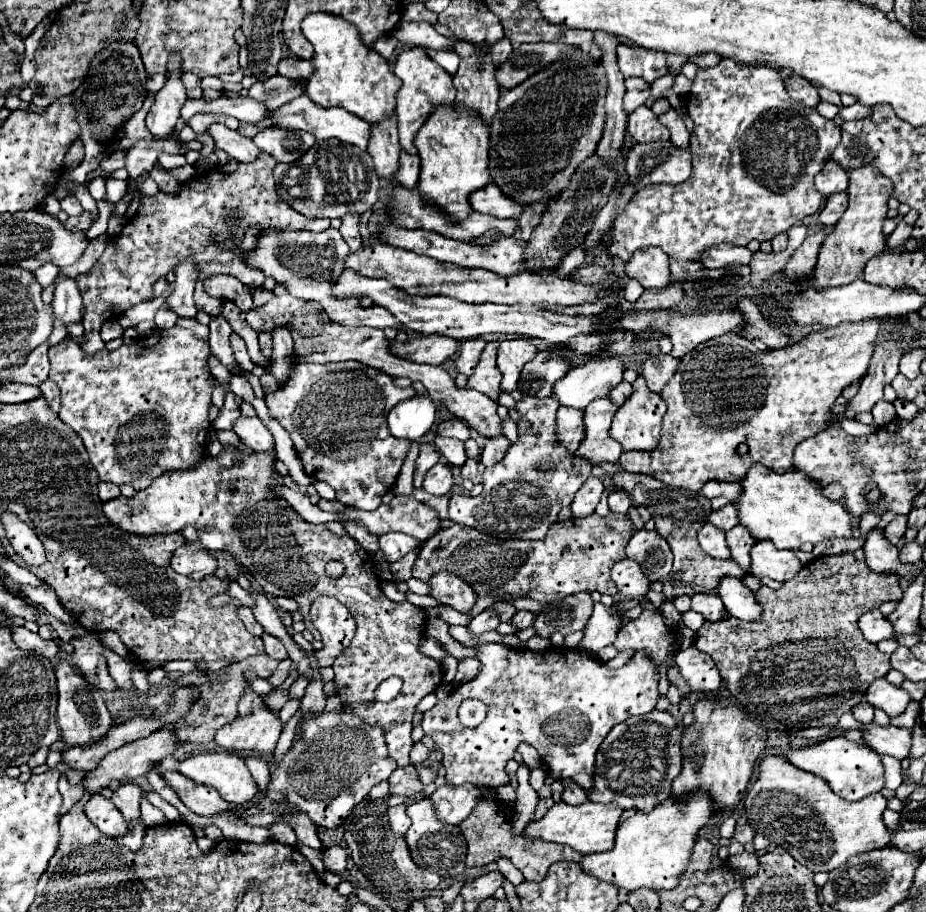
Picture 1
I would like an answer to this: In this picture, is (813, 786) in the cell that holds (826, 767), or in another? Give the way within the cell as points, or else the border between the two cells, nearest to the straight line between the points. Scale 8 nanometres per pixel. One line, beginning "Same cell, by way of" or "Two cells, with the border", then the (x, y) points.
Two cells, with the border (784, 757), (791, 765), (827, 781), (831, 789), (839, 797), (847, 801), (860, 801), (867, 797), (867, 795), (871, 795), (871, 793), (881, 792)

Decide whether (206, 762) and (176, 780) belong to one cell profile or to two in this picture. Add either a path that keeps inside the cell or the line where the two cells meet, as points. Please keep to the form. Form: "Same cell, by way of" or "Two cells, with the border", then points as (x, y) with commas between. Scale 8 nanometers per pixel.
Two cells, with the border (178, 770), (179, 773), (183, 774), (183, 777), (187, 777), (187, 779), (199, 785), (206, 785), (216, 789), (217, 793), (231, 807)

